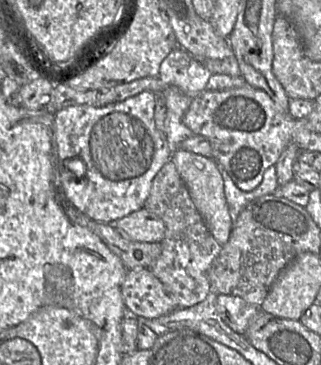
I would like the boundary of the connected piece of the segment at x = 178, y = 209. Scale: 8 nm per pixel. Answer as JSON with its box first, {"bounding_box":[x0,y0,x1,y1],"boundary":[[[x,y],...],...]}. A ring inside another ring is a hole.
{"bounding_box":[144,160,222,308],"boundary":[[[172,160],[167,161],[153,179],[144,207],[155,213],[165,225],[161,253],[150,267],[160,280],[176,308],[186,308],[203,301],[211,290],[208,269],[222,249],[196,209],[187,187]]]}

